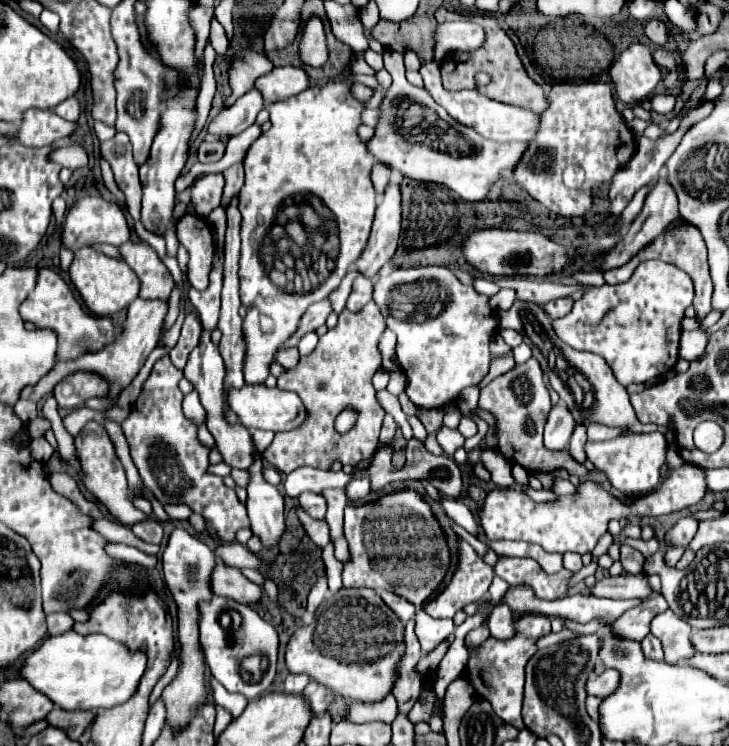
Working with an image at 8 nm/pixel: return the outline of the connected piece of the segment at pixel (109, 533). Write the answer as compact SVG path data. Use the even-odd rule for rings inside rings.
M111 518L94 519L92 527L110 542L136 547L148 555L156 556L159 552L158 545L149 544L138 539L128 526L122 525Z

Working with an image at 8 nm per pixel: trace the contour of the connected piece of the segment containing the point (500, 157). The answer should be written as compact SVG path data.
M386 49L384 51L384 67L392 75L392 85L388 87L388 91L382 99L380 119L378 119L378 125L374 127L374 137L366 141L366 149L370 149L370 155L374 155L378 163L384 163L386 167L400 171L408 179L444 185L444 187L452 189L454 193L458 193L466 201L484 199L488 193L488 187L500 175L500 171L512 169L518 163L518 159L522 157L522 153L526 149L526 143L488 141L488 139L480 137L474 129L464 127L458 121L454 121L442 107L438 107L438 103L426 93L426 89L414 87L408 83L406 75L404 75L406 69L404 69L404 61L402 61L402 53Z

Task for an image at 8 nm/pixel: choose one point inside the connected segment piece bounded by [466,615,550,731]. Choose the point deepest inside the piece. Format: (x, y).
(501, 680)

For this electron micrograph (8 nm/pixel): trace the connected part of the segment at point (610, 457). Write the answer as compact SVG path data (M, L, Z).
M628 433L607 441L587 441L584 449L586 457L610 477L612 485L620 491L632 491L634 495L644 495L658 485L660 465L666 461L666 439L660 433Z

